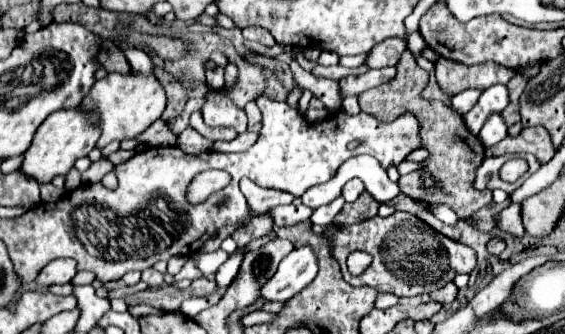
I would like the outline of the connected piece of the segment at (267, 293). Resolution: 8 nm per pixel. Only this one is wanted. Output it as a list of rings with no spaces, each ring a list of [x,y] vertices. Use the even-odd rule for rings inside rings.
[[[295,248],[285,260],[281,260],[273,278],[261,288],[261,298],[269,302],[285,302],[293,298],[315,280],[317,270],[317,254],[313,252],[313,248]]]

